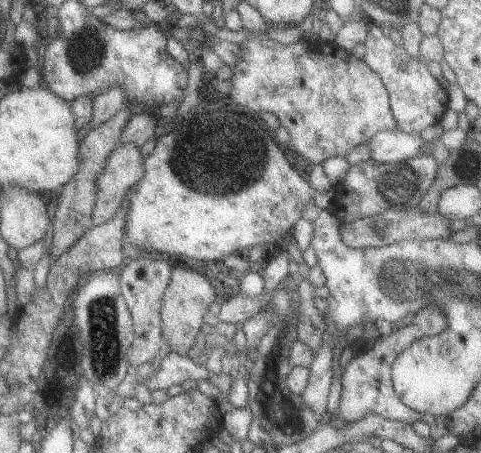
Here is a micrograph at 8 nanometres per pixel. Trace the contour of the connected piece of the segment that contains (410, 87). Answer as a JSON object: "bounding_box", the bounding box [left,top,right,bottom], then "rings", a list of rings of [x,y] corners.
{"bounding_box":[363,22,448,133],"rings":[[[371,22],[368,23],[368,31],[363,41],[366,47],[363,61],[380,77],[387,90],[389,105],[397,122],[396,129],[400,132],[420,133],[427,127],[440,123],[448,109],[447,91],[431,75],[426,63],[409,57],[403,45],[396,45],[391,37],[383,35],[381,28]]]}

